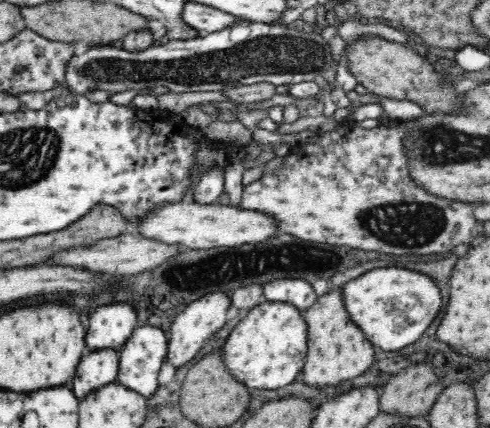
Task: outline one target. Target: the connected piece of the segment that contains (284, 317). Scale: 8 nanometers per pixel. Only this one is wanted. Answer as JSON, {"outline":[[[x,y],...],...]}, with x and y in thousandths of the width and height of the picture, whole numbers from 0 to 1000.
{"outline":[[[576,703],[516,717],[455,806],[455,843],[471,876],[529,911],[565,909],[600,893],[620,860],[629,818],[629,759],[614,731],[594,708]]]}

